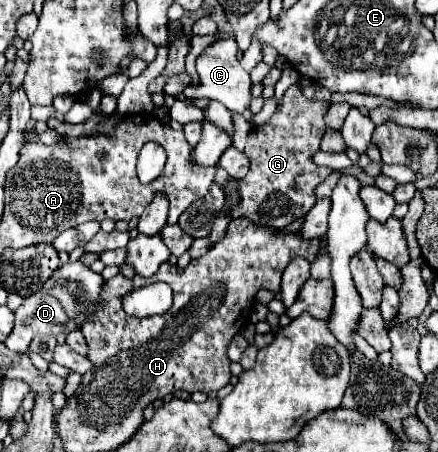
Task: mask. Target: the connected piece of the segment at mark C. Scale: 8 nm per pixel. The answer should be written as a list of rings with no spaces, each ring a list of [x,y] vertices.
[[[233,37],[217,39],[213,45],[209,45],[197,57],[197,75],[199,75],[199,83],[189,85],[185,89],[185,97],[189,97],[189,99],[207,97],[207,99],[223,103],[229,111],[239,113],[239,115],[243,115],[245,109],[249,109],[249,105],[251,105],[251,77],[237,61],[237,41]]]

